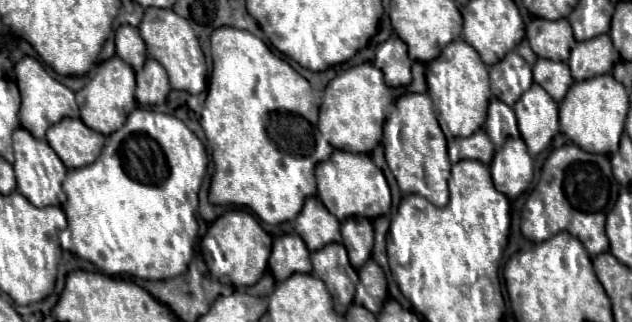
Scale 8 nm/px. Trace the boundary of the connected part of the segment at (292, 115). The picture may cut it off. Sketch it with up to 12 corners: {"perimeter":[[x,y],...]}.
{"perimeter":[[211,34],[211,204],[265,224],[315,196],[318,91],[263,40]]}

